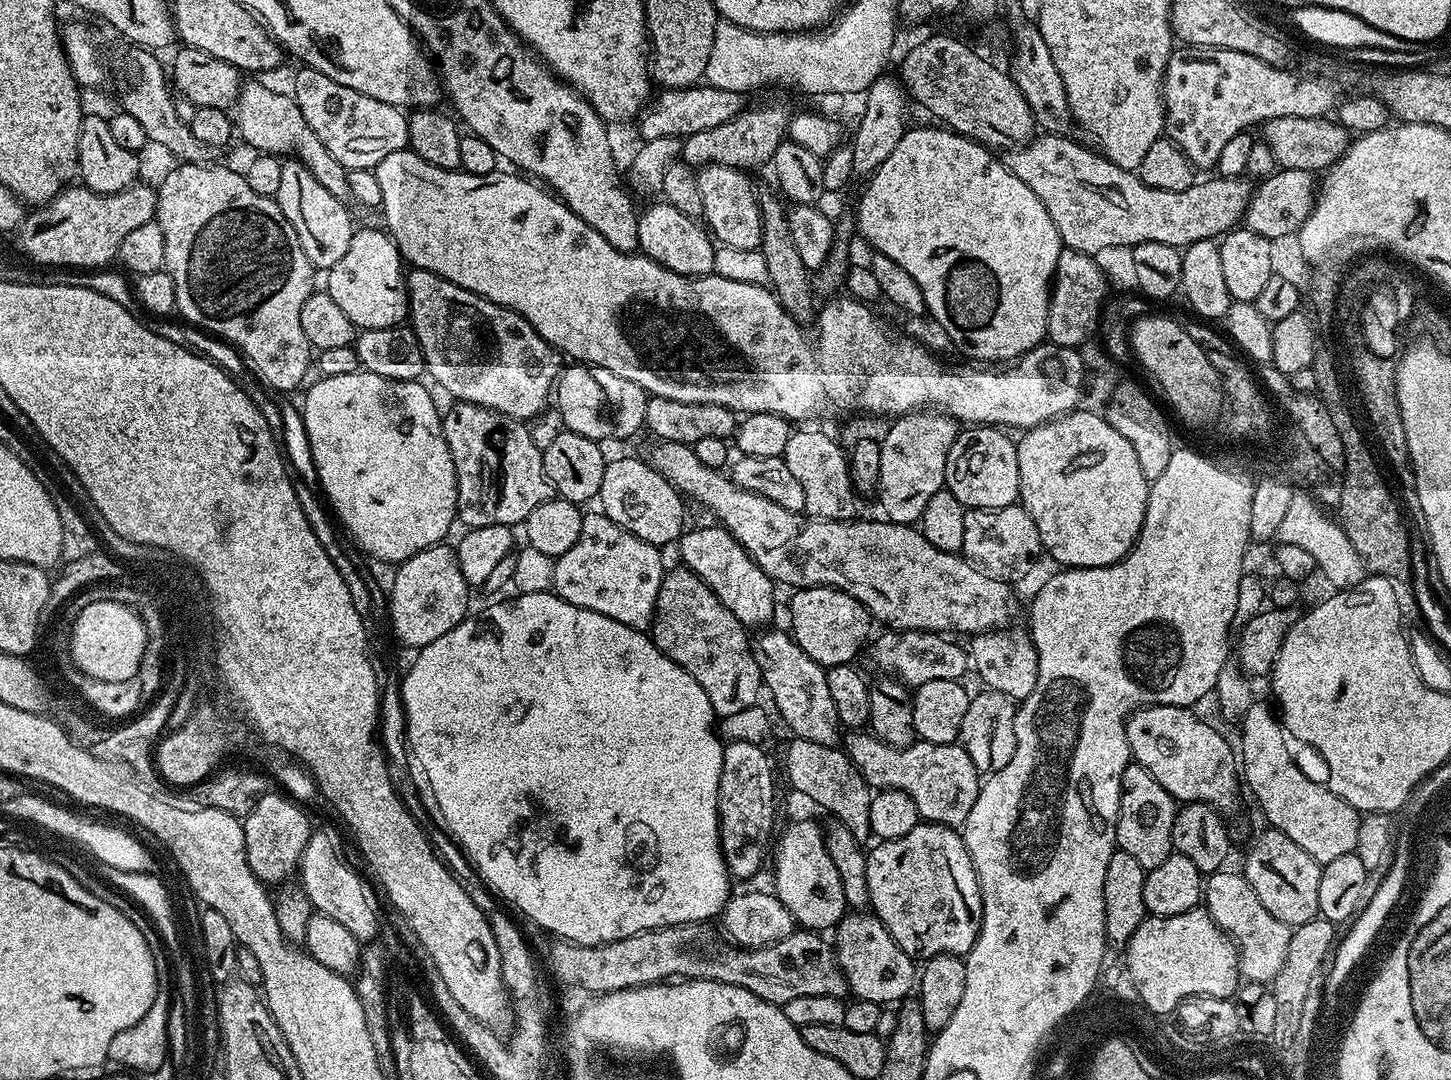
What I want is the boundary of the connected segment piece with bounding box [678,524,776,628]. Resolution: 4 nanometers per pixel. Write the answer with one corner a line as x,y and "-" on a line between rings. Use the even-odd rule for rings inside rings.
723,525
704,526
685,531
679,541
681,563
698,574
711,589
715,596
740,622
747,628
765,627
774,614
776,600
775,581
762,570
748,551
724,529

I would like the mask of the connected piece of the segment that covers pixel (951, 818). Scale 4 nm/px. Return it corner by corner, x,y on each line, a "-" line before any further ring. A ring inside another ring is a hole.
852,730
843,737
843,751
848,753
848,757
854,762
854,766
866,778
868,787
873,790
882,788
897,788
903,792
908,792
910,798
914,798
914,806
918,806
918,814
921,821
929,824
945,824
947,828
959,829
966,822
970,814
970,806
980,793
982,774
970,762
970,754
966,754
963,744
935,744
917,739
916,743
909,748
892,748
889,744
884,744
877,736
873,736
868,730

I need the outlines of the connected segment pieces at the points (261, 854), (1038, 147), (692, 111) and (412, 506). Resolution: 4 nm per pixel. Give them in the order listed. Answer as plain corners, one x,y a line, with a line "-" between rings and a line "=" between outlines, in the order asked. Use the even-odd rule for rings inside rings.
269,790
260,799
258,806
254,806
254,810
243,817
248,865
266,886
279,886
297,875
306,842
314,831
314,824
308,821
303,811
307,812
295,800
279,791
=
1037,135
1002,160
1034,190
1050,214
1063,247
1101,254
1107,248
1128,250
1142,242
1162,242
1183,249
1199,240
1223,237
1245,219
1254,184
1243,175
1220,176
1205,184
1193,182
1181,192
1158,190
1142,183
1135,171
1119,168
1099,151
1083,148
1070,137
=
693,86
690,88
664,90
661,93
660,101
656,105
654,105
655,103
651,105
651,108
653,107
652,113
650,113
650,108
647,115
639,121
639,123
641,122
641,137
644,140
653,140
663,136
687,138
699,132
714,130
718,126
738,118
746,108
746,104
744,104
744,100
746,100
745,93
735,92
734,90
=
357,370
350,374
334,374
331,378
323,379
303,397
304,424
308,427
308,448
316,459
316,476
324,483
323,499
332,500
331,511
340,515
345,530
356,539
358,547
365,548
372,556
388,556
392,566
418,554
422,548
429,548
443,541
444,532
452,528
452,520
454,524
454,473
452,455
444,447
444,421
438,418
438,412
436,416
435,402
428,397
427,390
420,386
420,380
382,380
378,374

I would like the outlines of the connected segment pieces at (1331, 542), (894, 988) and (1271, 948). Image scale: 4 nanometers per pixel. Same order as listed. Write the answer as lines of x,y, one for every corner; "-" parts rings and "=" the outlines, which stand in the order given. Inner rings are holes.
1300,490
1293,495
1290,507
1286,509
1286,518
1282,526
1278,526
1276,540
1281,544
1300,546
1308,550
1316,559
1316,567
1336,590
1352,588
1363,582
1366,569
1358,550
1350,542
1350,538
1344,533
1343,527
1335,519
1332,520
1324,512
1325,509
1307,491
=
849,911
836,925
834,935
836,961
846,978
848,991
855,999
888,1006
891,1000
903,1001
903,996
917,987
918,968
913,957
901,950
886,926
871,911
=
1221,870
1211,873
1202,888
1202,904
1214,918
1216,925
1227,934
1236,946
1240,962
1240,974
1245,981
1253,984
1268,984
1282,970
1286,960
1287,947
1293,929
1278,922
1250,886
1248,879
1239,871

